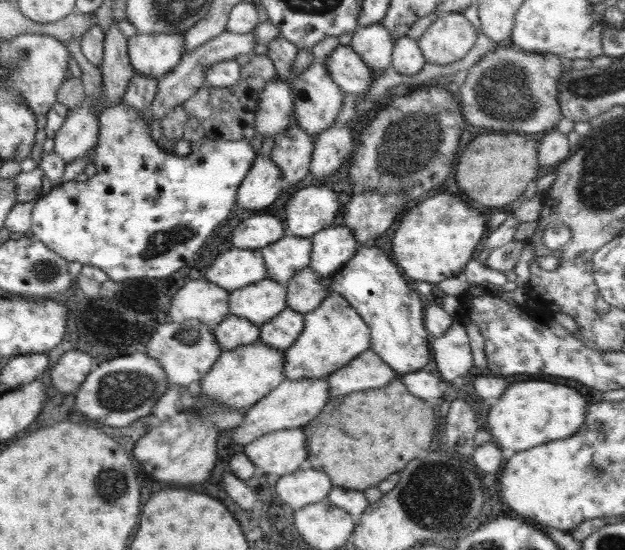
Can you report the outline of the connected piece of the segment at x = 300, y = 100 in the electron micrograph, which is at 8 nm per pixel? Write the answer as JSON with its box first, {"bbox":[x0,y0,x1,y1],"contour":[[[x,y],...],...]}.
{"bbox":[290,59,345,137],"contour":[[[314,59],[310,66],[290,82],[292,97],[294,97],[294,120],[299,129],[310,137],[315,137],[326,129],[336,125],[336,118],[342,109],[345,93],[332,81],[326,65]]]}

